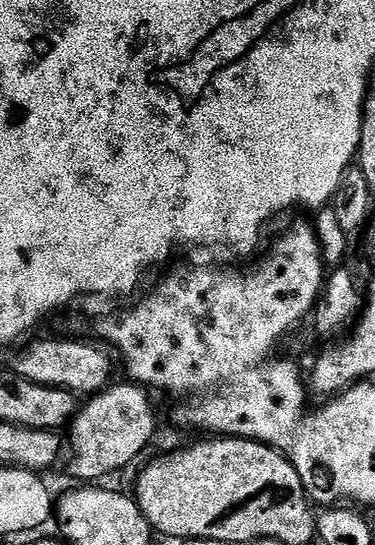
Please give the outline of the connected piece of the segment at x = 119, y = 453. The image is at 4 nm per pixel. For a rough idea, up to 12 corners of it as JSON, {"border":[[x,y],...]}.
{"border":[[113,383],[79,405],[68,472],[104,482],[156,436],[149,389]]}

